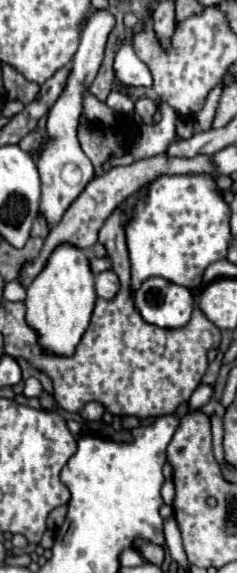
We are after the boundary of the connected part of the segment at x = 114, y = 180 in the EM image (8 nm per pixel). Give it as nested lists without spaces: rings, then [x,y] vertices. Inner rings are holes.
[[[162,153],[162,155],[150,157],[150,159],[134,161],[132,165],[126,165],[126,167],[112,167],[104,175],[94,177],[86,185],[86,189],[78,195],[78,199],[68,207],[68,211],[64,213],[60,223],[50,229],[50,233],[48,233],[48,237],[44,241],[42,253],[32,263],[26,263],[20,269],[20,281],[24,285],[30,285],[32,279],[42,271],[48,255],[60,243],[72,243],[72,245],[76,245],[80,249],[92,247],[98,241],[98,231],[104,225],[104,221],[108,219],[108,215],[112,215],[112,211],[118,205],[122,205],[124,201],[134,197],[140,189],[144,189],[148,183],[152,183],[152,179],[158,179],[160,175],[192,175],[192,173],[216,173],[216,167],[212,167],[212,157],[210,155],[196,155],[196,159],[184,159],[184,157],[168,157],[166,153]]]

